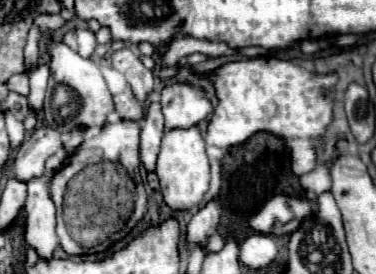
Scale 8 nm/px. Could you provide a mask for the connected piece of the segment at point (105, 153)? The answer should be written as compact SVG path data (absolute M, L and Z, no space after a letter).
M117 122L117 124L105 124L101 130L87 130L83 142L75 148L75 152L69 154L67 158L67 164L61 166L59 170L55 170L55 176L51 178L51 198L55 202L55 208L57 208L57 236L59 236L59 244L61 248L67 252L67 254L83 254L83 248L69 236L67 228L65 228L65 222L61 218L61 202L63 202L63 192L65 192L65 186L69 182L71 176L75 176L77 172L81 172L85 166L91 166L91 164L97 164L97 162L121 162L127 170L139 170L139 124L137 122Z

